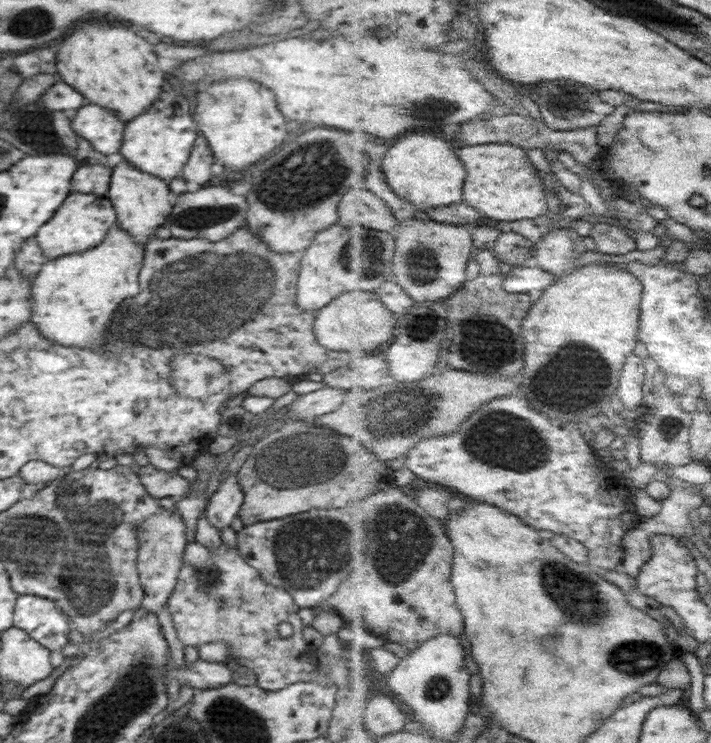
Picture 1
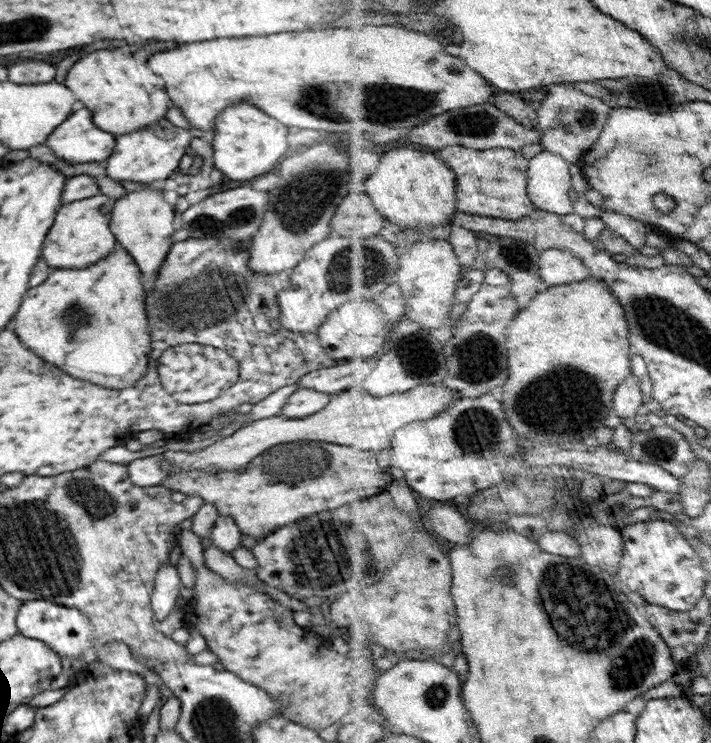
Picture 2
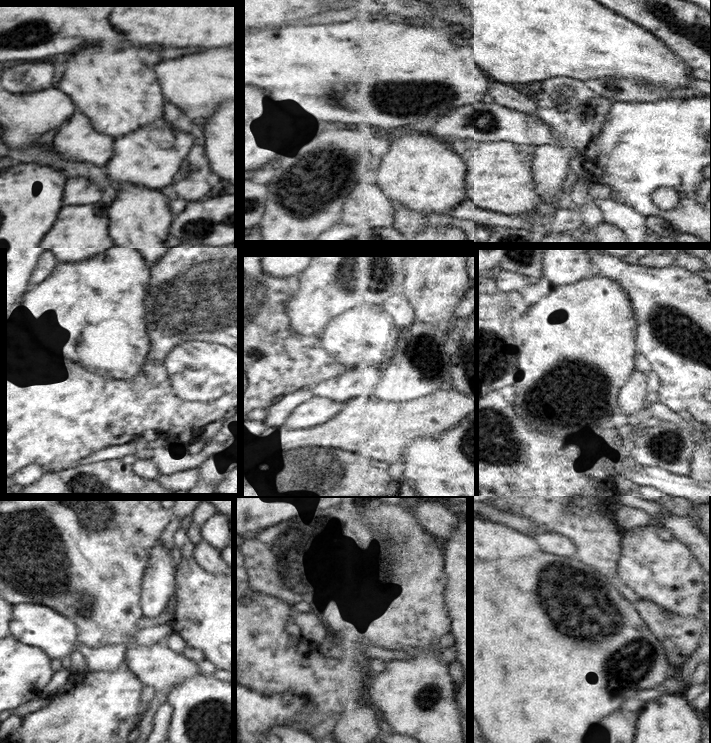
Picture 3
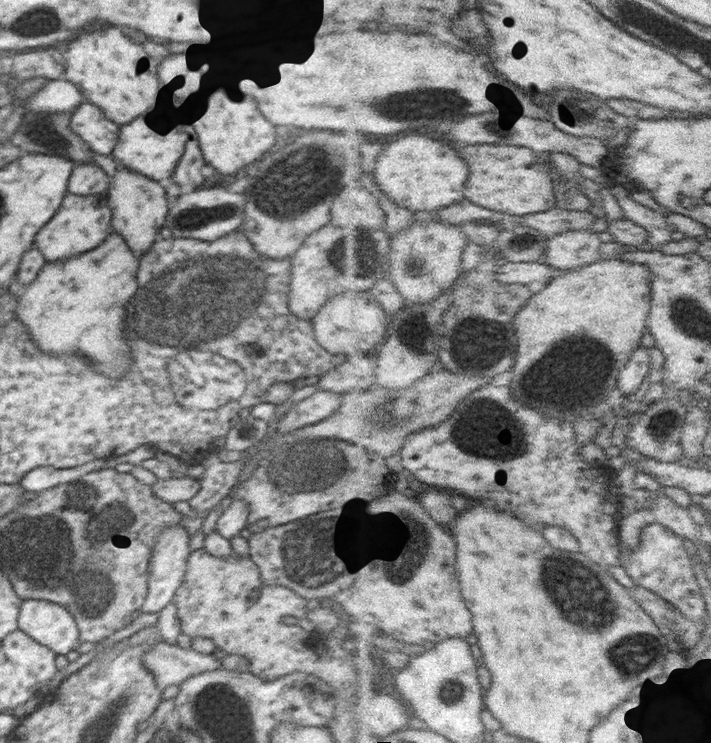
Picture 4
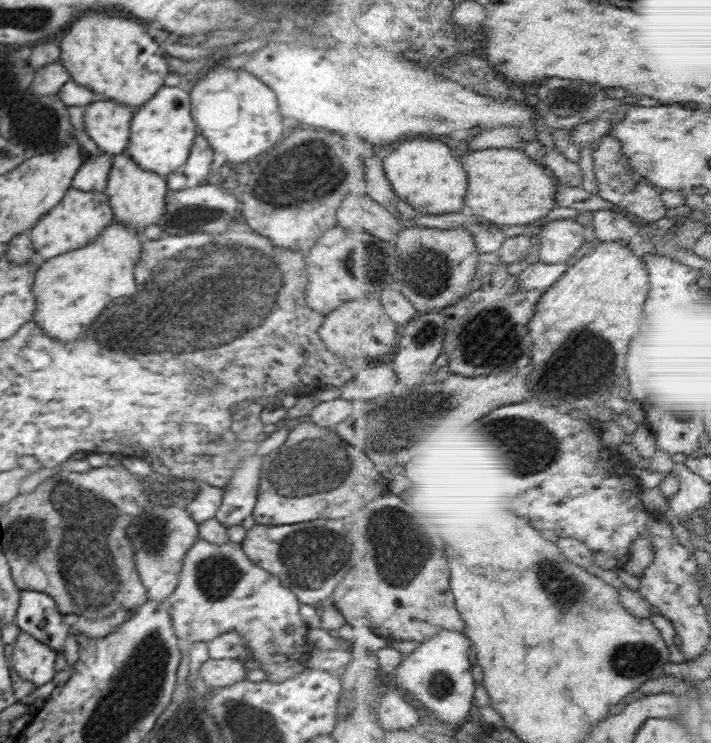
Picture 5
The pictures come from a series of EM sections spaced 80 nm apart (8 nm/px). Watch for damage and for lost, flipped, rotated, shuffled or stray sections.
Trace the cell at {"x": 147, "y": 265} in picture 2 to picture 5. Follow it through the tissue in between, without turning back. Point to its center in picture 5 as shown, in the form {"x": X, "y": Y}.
{"x": 138, "y": 199}

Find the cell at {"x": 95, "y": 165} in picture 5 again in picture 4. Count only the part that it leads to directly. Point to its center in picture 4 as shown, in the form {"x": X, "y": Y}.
{"x": 84, "y": 180}

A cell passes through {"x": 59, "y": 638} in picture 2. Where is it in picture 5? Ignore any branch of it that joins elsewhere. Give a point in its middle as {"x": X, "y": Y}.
{"x": 38, "y": 616}

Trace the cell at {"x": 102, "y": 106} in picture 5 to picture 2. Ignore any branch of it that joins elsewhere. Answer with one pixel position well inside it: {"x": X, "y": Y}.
{"x": 77, "y": 140}

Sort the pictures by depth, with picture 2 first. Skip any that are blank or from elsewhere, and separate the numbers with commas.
2, 3, 4, 1, 5

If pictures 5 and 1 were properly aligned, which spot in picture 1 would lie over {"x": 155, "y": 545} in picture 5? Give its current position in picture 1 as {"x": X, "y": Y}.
{"x": 150, "y": 545}

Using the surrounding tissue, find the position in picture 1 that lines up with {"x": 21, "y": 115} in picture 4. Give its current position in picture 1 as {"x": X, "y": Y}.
{"x": 18, "y": 118}

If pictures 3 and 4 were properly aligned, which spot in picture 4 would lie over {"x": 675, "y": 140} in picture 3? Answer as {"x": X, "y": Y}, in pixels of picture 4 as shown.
{"x": 692, "y": 152}

